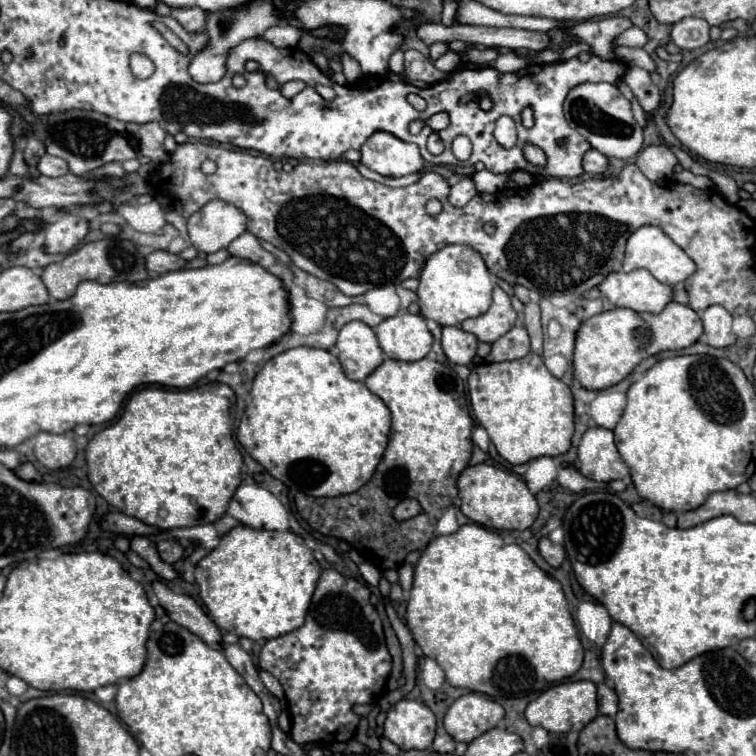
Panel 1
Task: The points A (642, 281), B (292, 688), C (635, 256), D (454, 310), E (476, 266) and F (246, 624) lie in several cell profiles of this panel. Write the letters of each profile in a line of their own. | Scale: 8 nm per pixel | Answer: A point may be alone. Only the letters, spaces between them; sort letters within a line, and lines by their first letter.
A
B
C
D E
F

